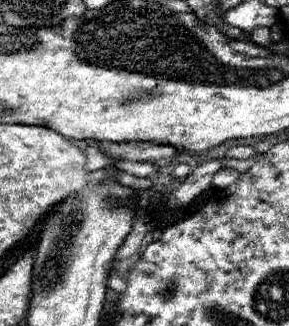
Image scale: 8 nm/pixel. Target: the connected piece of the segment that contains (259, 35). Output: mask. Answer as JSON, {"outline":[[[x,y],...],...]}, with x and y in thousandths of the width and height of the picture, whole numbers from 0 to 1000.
{"outline":[[[889,83],[889,89],[869,101],[869,126],[924,144],[924,138],[938,132],[938,89],[924,89],[924,83]]]}

